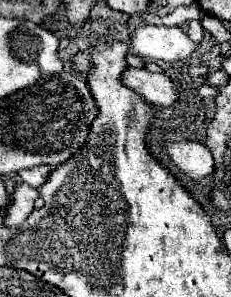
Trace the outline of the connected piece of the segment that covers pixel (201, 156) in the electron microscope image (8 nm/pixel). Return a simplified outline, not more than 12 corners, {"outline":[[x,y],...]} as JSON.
{"outline":[[200,142],[164,146],[190,180],[214,170],[212,152]]}

